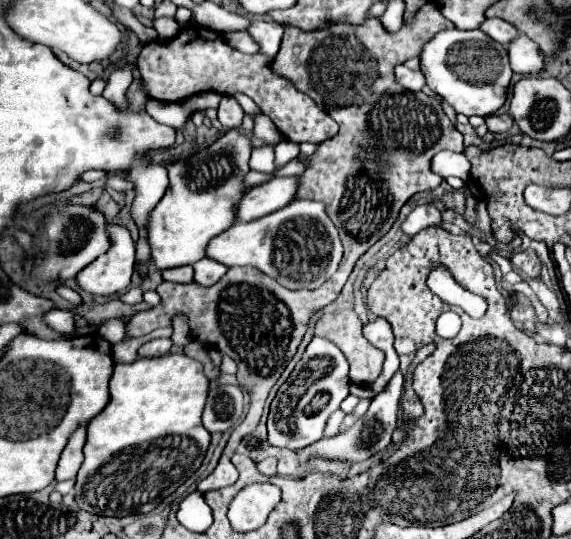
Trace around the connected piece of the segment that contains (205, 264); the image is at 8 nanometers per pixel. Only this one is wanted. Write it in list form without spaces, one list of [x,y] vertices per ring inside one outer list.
[[[200,259],[192,267],[194,267],[194,281],[204,285],[204,287],[214,285],[228,271],[226,265],[220,265],[220,263],[212,261],[212,259]]]

